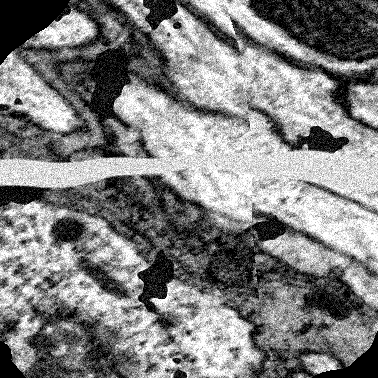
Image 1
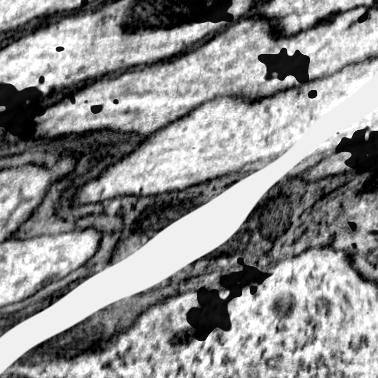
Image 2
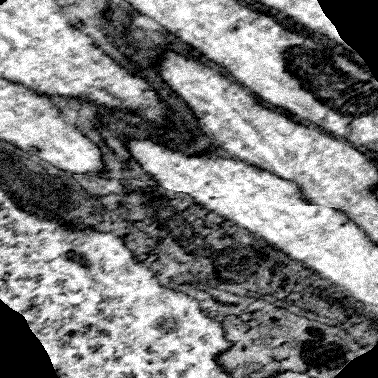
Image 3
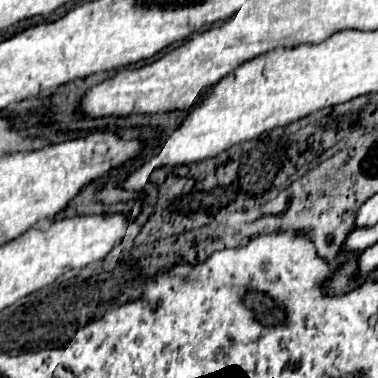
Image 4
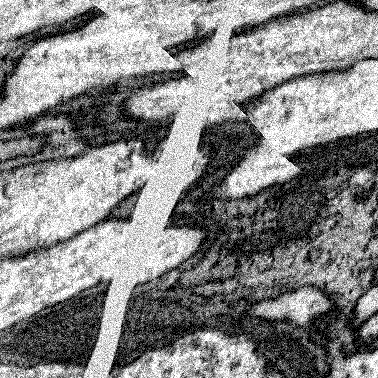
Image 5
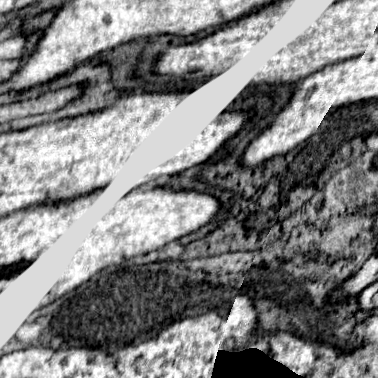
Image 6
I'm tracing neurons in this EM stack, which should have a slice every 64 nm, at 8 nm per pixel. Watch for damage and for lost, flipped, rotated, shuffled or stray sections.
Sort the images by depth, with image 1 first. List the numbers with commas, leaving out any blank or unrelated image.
1, 2, 3, 4, 5, 6

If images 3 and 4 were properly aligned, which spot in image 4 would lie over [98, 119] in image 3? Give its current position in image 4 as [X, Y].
[64, 206]

